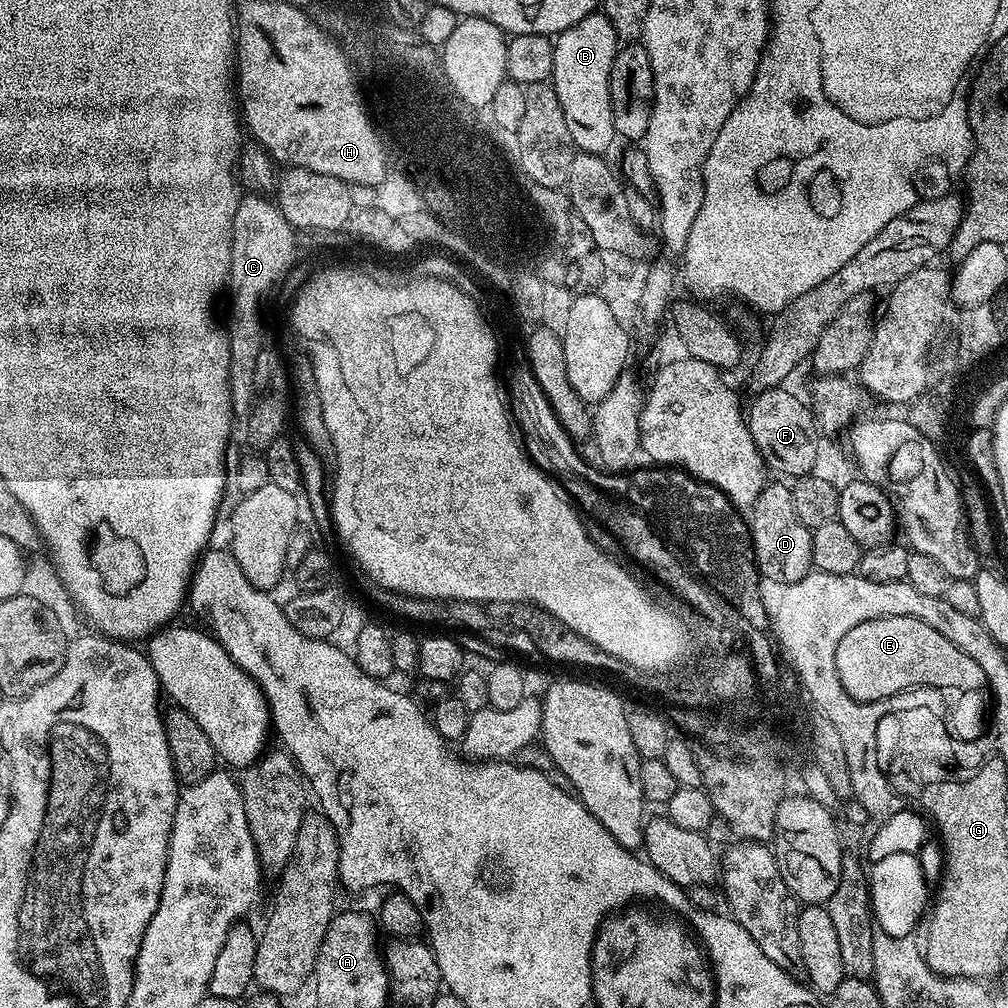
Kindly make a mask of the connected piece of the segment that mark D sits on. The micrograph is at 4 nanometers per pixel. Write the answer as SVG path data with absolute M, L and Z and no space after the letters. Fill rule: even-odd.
M765 483L762 494L758 494L758 502L750 510L750 527L752 529L752 545L756 551L756 565L760 568L760 575L765 581L773 580L776 586L793 584L806 574L813 571L812 567L812 529L800 521L798 514L794 514L792 490L787 483Z

